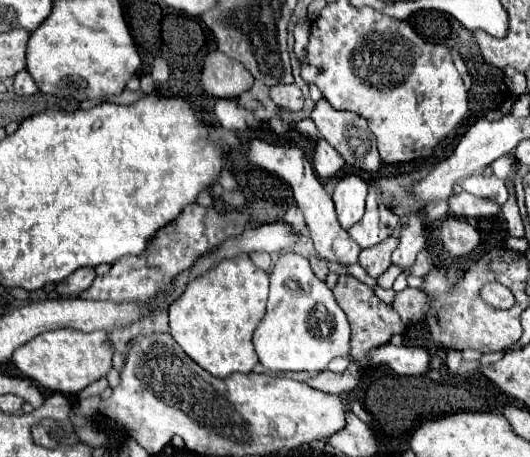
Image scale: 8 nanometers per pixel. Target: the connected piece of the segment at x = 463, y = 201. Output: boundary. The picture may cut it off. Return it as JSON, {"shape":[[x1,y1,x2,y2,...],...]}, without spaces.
{"shape":[[463,191,449,199,449,211,451,215,457,215,457,217,497,217,499,203,493,199,477,197]]}

